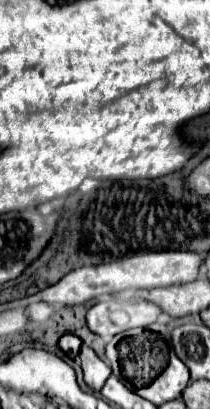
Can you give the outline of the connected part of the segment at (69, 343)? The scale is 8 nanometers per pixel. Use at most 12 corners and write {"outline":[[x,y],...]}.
{"outline":[[73,334],[59,340],[67,356],[75,358],[81,350],[81,340]]}

